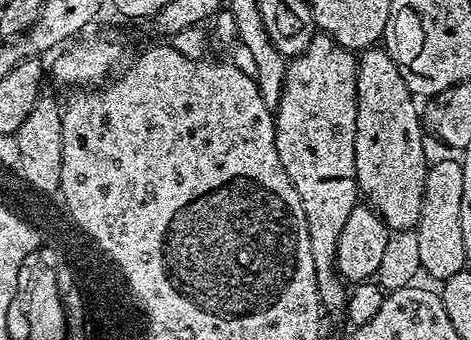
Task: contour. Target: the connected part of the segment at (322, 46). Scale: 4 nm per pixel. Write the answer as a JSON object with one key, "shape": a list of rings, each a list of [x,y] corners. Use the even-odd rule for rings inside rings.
{"shape":[[[319,32],[312,38],[305,52],[296,54],[287,64],[283,80],[283,95],[274,110],[275,143],[277,156],[293,184],[297,196],[301,196],[301,208],[305,208],[305,220],[309,224],[309,248],[313,248],[313,268],[319,285],[319,301],[322,309],[342,311],[347,304],[348,283],[335,262],[337,240],[341,240],[341,228],[351,218],[360,197],[355,179],[355,133],[357,132],[357,58],[328,34]]]}

